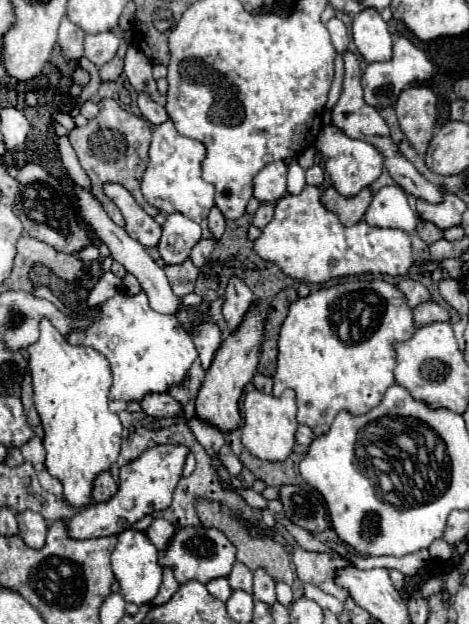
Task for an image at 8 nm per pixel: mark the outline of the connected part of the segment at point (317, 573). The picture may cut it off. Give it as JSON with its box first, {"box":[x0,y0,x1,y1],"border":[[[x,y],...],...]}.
{"box":[293,548,353,602],"border":[[[297,548],[293,562],[297,568],[297,576],[303,582],[309,582],[309,584],[321,588],[323,592],[339,598],[341,602],[345,602],[349,598],[347,590],[337,586],[335,578],[343,566],[353,566],[351,560],[347,560],[343,556],[331,556],[327,552],[307,552],[303,548]]]}

